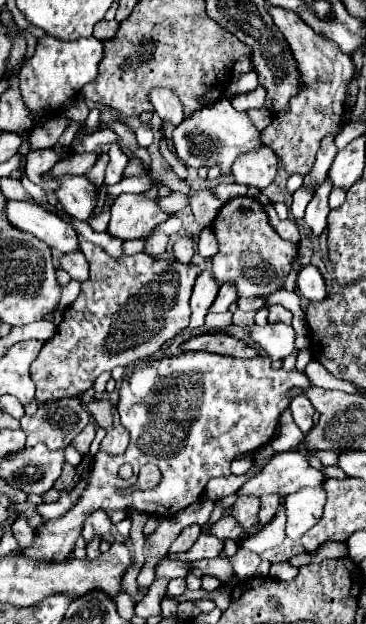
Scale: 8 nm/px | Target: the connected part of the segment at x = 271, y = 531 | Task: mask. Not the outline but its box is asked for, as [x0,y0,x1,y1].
[239,497,285,554]

